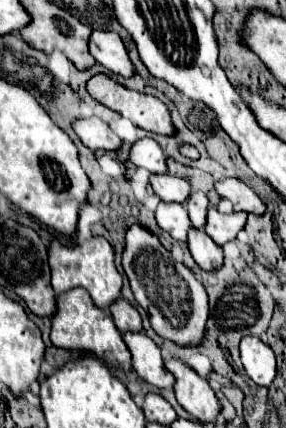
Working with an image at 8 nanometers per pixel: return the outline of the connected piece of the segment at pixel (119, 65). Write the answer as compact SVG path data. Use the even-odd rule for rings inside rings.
M93 30L91 38L89 38L89 52L99 64L103 64L105 68L109 68L115 74L131 76L135 72L117 32Z

